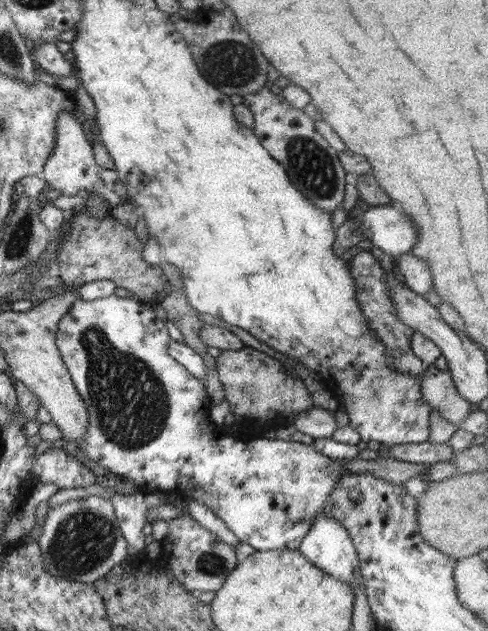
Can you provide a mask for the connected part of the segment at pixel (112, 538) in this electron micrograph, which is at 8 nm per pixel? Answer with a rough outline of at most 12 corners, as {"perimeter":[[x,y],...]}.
{"perimeter":[[103,496],[50,507],[48,574],[94,583],[127,558]]}

